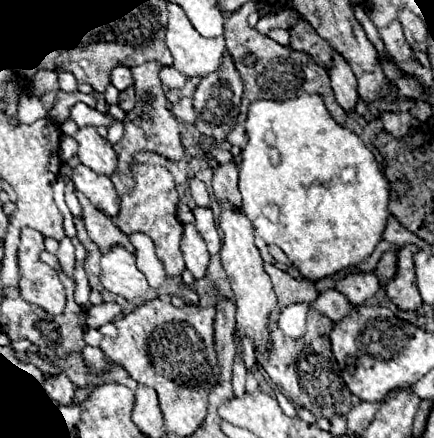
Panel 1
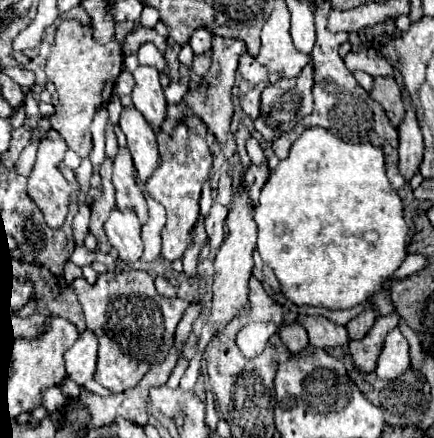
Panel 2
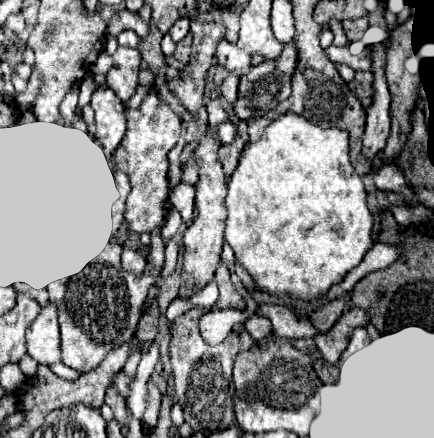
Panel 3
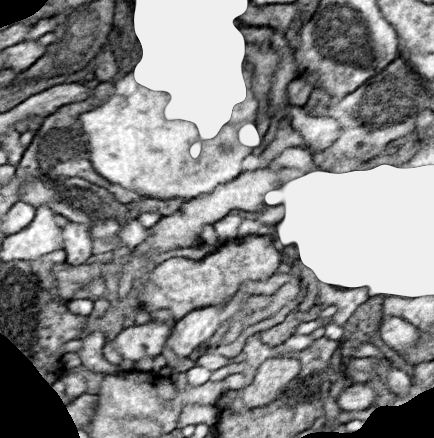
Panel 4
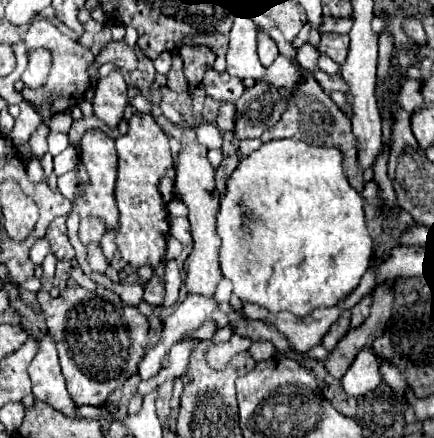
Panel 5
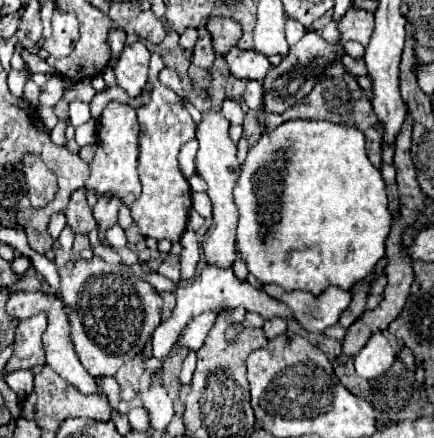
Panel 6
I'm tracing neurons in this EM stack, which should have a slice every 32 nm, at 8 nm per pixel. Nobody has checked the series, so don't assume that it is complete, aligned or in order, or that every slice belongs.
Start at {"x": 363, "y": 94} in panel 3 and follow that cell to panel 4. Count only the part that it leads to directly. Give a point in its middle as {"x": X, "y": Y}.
{"x": 32, "y": 123}

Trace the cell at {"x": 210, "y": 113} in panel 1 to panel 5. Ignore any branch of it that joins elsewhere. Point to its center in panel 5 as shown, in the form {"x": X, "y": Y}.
{"x": 257, "y": 110}

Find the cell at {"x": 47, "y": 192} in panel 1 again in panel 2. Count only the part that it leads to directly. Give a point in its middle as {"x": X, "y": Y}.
{"x": 84, "y": 73}

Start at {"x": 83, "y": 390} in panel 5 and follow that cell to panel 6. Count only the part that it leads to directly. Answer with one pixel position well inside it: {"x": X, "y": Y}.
{"x": 113, "y": 313}

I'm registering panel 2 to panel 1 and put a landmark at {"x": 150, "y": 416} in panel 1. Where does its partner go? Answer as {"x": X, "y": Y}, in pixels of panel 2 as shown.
{"x": 83, "y": 360}

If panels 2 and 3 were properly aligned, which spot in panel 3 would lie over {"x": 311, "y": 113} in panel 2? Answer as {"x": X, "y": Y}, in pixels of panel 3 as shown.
{"x": 286, "y": 99}

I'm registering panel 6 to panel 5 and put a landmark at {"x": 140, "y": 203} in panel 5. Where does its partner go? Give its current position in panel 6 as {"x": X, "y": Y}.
{"x": 160, "y": 176}

